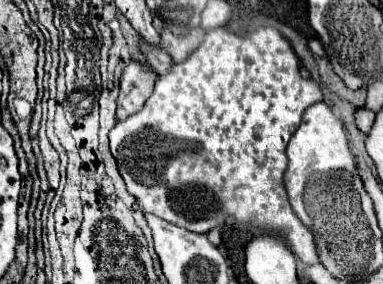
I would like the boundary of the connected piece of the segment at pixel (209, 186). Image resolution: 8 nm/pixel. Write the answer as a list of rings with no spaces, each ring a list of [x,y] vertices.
[[[229,22],[225,28],[215,28],[215,30],[209,30],[205,34],[205,40],[201,42],[201,46],[181,64],[173,64],[171,70],[163,76],[157,78],[155,82],[155,90],[153,94],[149,96],[149,100],[145,102],[145,106],[133,114],[133,116],[127,116],[125,120],[117,122],[111,132],[109,132],[109,140],[111,140],[111,154],[113,158],[117,160],[119,164],[119,174],[123,176],[125,184],[127,184],[127,190],[129,194],[137,200],[137,204],[143,208],[143,212],[151,212],[167,222],[173,222],[175,226],[181,226],[185,230],[191,230],[191,232],[201,232],[201,234],[207,234],[211,228],[219,228],[225,224],[227,218],[235,218],[237,222],[243,222],[243,224],[251,224],[251,226],[257,226],[257,228],[263,228],[263,230],[271,230],[271,232],[277,232],[275,236],[279,236],[287,246],[289,250],[303,262],[303,264],[315,264],[317,262],[317,250],[315,250],[315,242],[313,242],[313,234],[301,224],[301,220],[293,214],[291,210],[291,204],[289,204],[289,196],[287,196],[287,190],[283,186],[283,176],[285,176],[285,170],[287,170],[287,154],[285,154],[285,148],[289,144],[289,138],[293,136],[293,132],[297,130],[297,126],[301,124],[301,118],[303,118],[303,112],[315,104],[315,102],[321,102],[323,100],[323,92],[319,88],[319,84],[315,80],[305,80],[301,78],[299,74],[299,58],[297,54],[293,52],[291,44],[279,34],[277,28],[263,24],[263,26],[255,26],[253,30],[249,32],[243,32],[243,34],[237,34],[233,30],[229,30]]]

